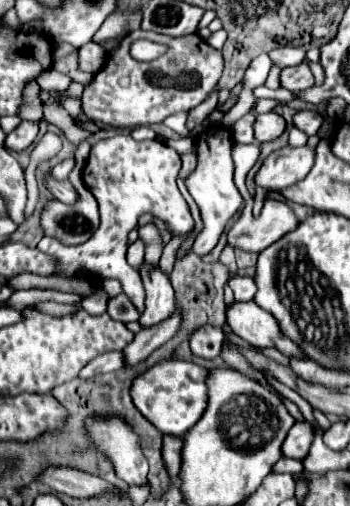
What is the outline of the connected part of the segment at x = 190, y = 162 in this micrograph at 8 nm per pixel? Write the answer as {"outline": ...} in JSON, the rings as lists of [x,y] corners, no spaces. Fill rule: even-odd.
{"outline":[[[184,153],[180,155],[182,166],[178,177],[184,181],[181,177],[188,177],[189,174],[195,169],[197,165],[197,157],[194,153]]]}

